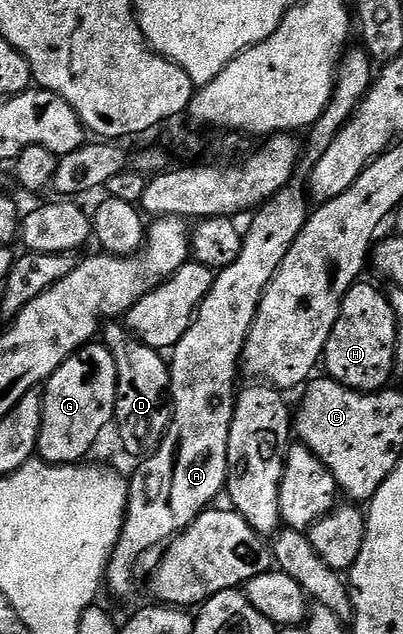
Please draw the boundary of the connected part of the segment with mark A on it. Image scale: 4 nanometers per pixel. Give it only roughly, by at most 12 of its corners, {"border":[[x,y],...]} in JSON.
{"border":[[340,61],[295,177],[250,215],[170,351],[171,423],[129,478],[106,589],[224,493],[243,349],[309,213],[308,179],[371,89]]}

